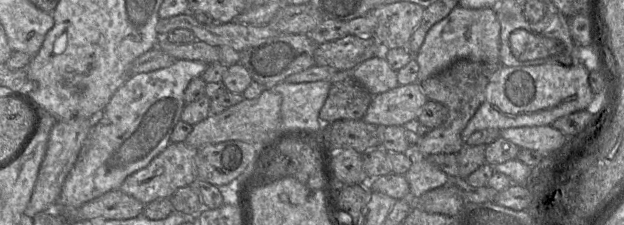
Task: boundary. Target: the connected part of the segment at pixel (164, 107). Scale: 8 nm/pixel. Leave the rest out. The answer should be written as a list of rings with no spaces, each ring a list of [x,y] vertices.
[[[176,60],[166,68],[139,73],[127,80],[113,94],[101,114],[96,116],[78,158],[65,179],[58,205],[80,208],[85,203],[94,200],[105,193],[120,188],[124,180],[134,172],[146,167],[158,154],[170,144],[172,131],[181,117],[184,102],[184,92],[189,82],[201,76],[208,64],[201,61]]]

